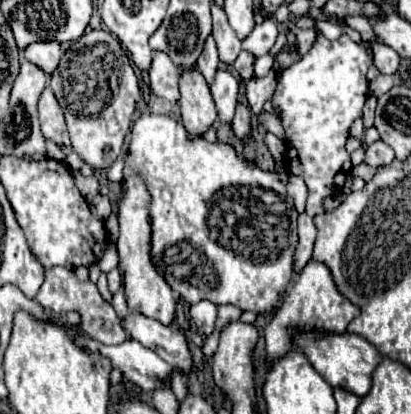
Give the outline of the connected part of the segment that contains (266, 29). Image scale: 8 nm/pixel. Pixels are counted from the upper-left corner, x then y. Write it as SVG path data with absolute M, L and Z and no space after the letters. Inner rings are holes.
M267 18L263 24L257 24L255 30L243 40L243 48L247 48L251 54L267 54L273 48L277 34L277 24Z

